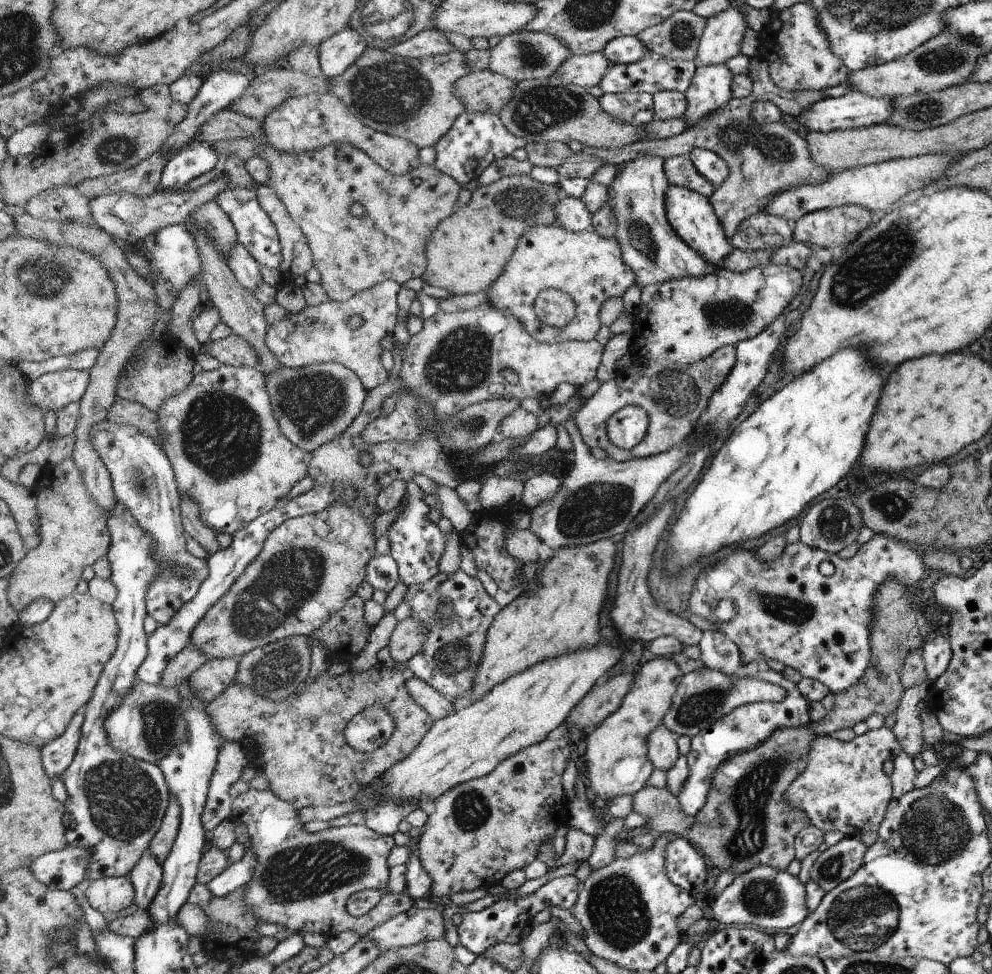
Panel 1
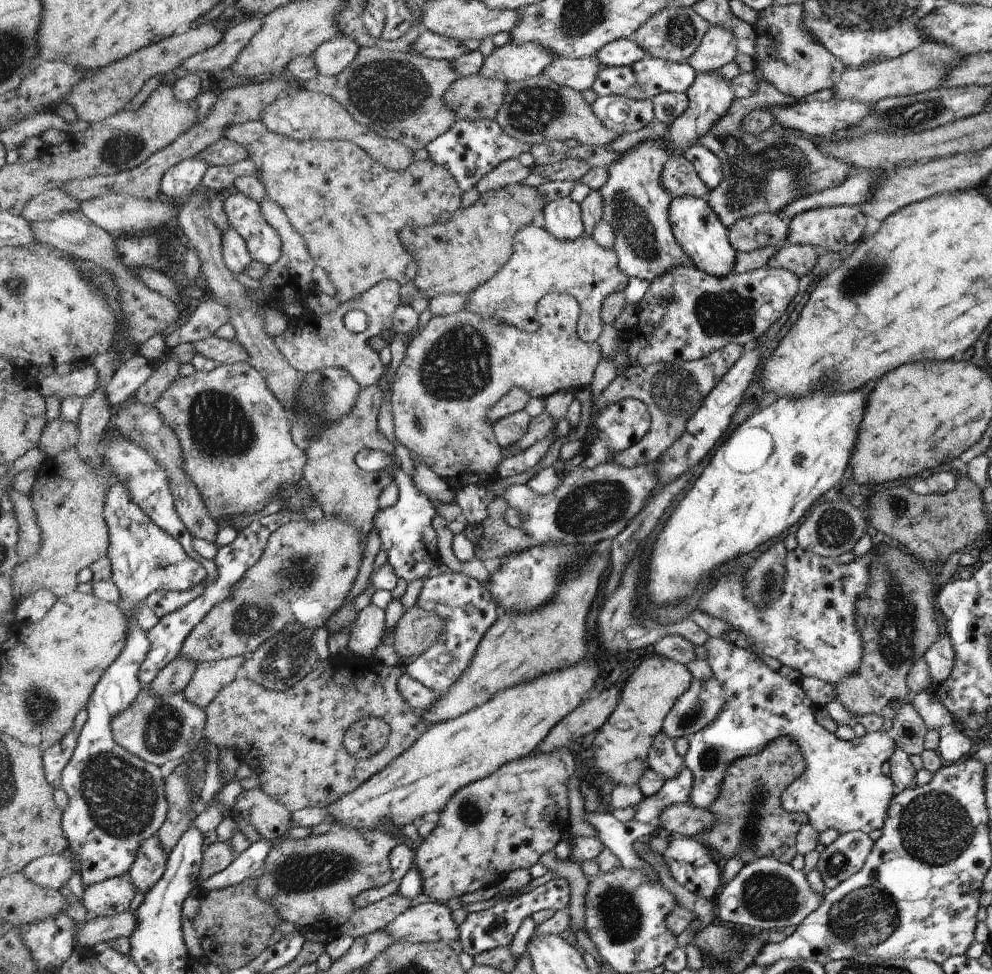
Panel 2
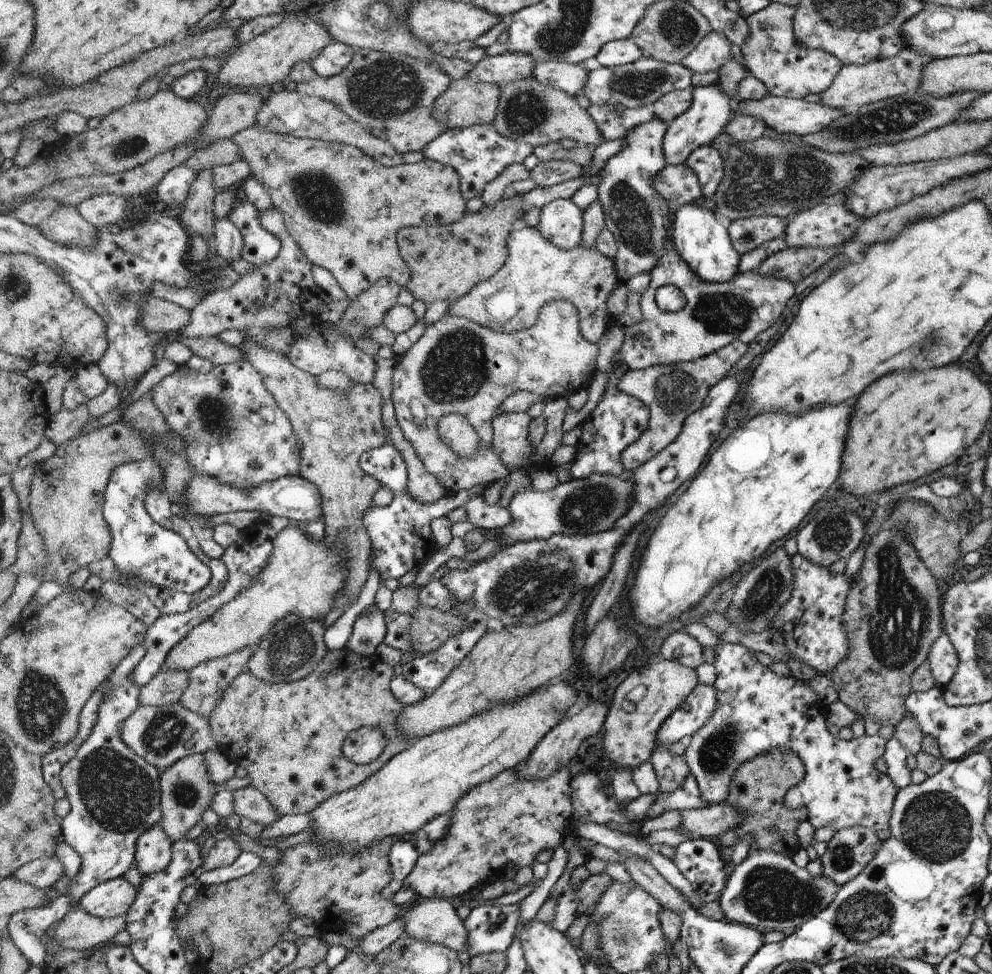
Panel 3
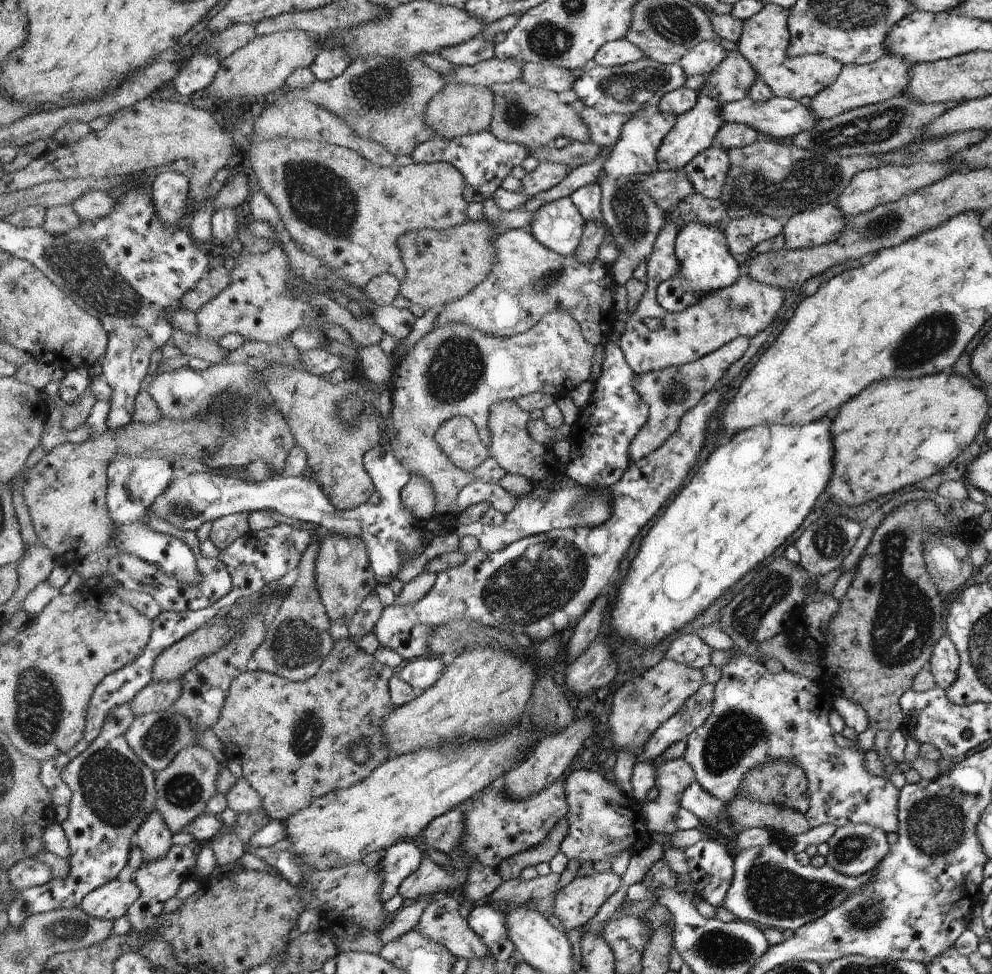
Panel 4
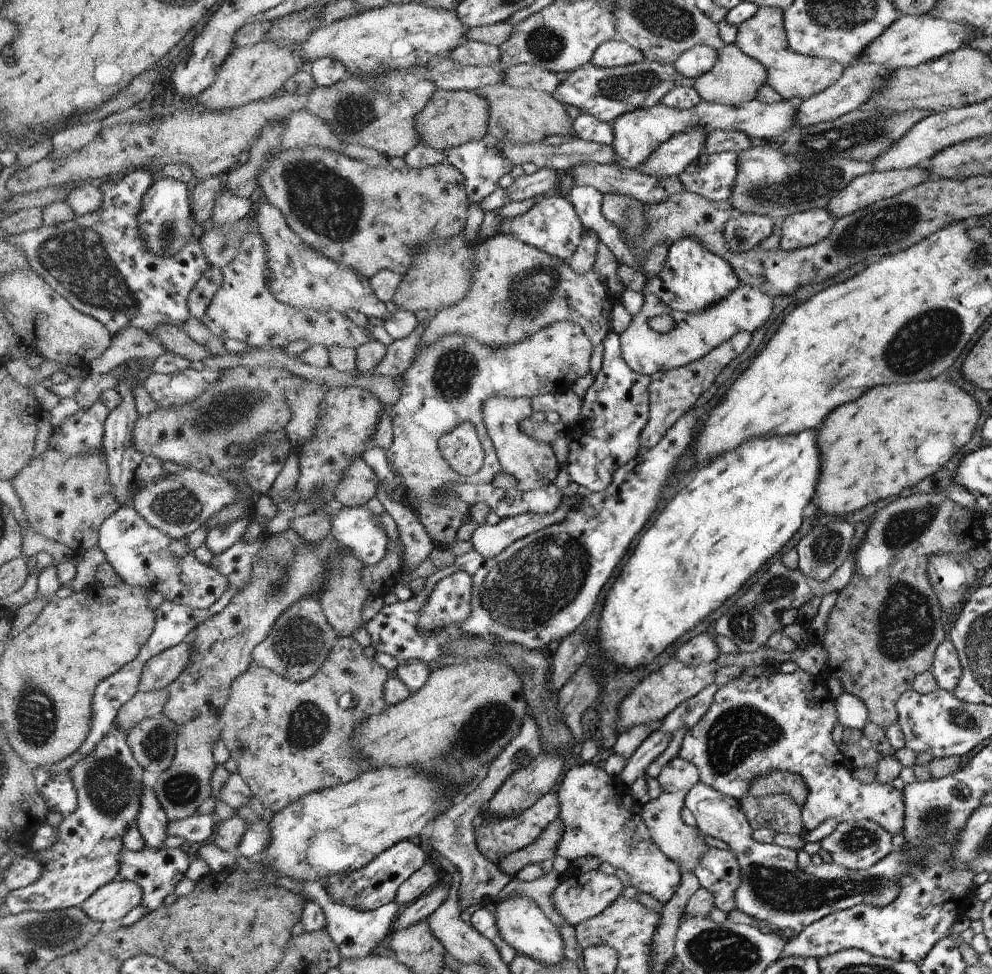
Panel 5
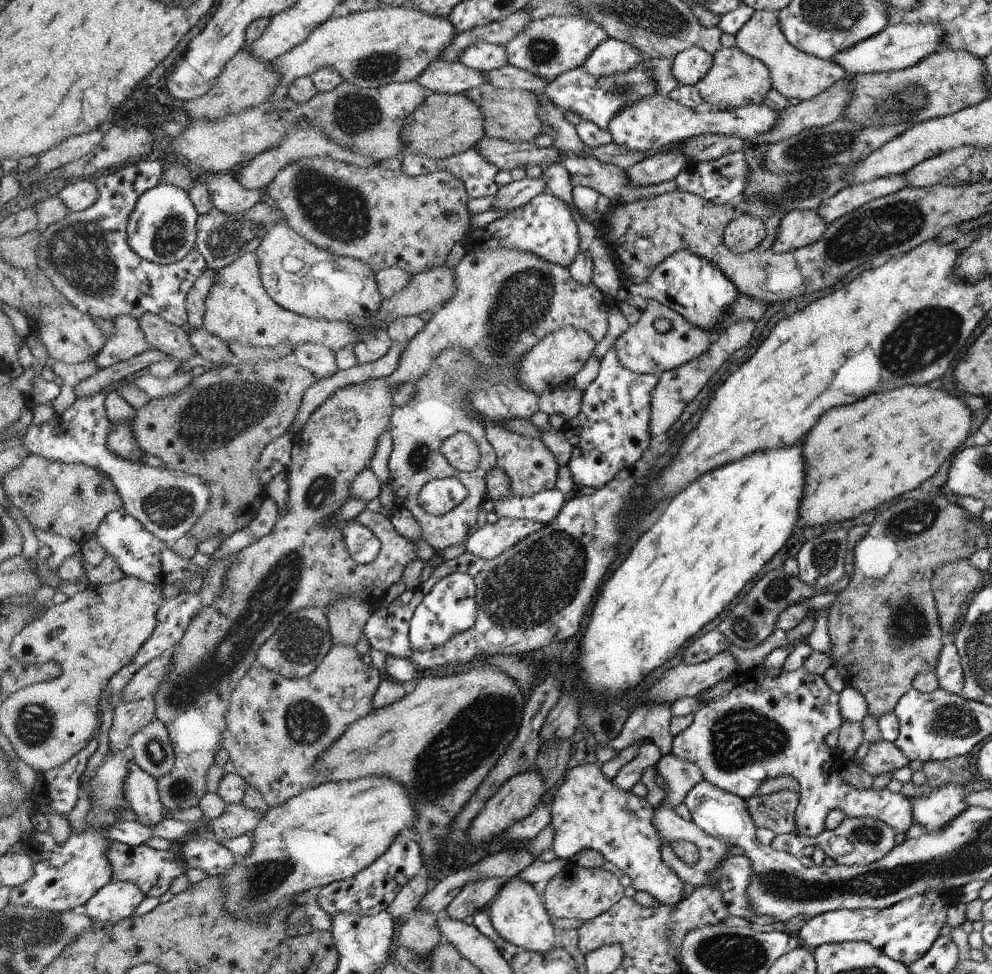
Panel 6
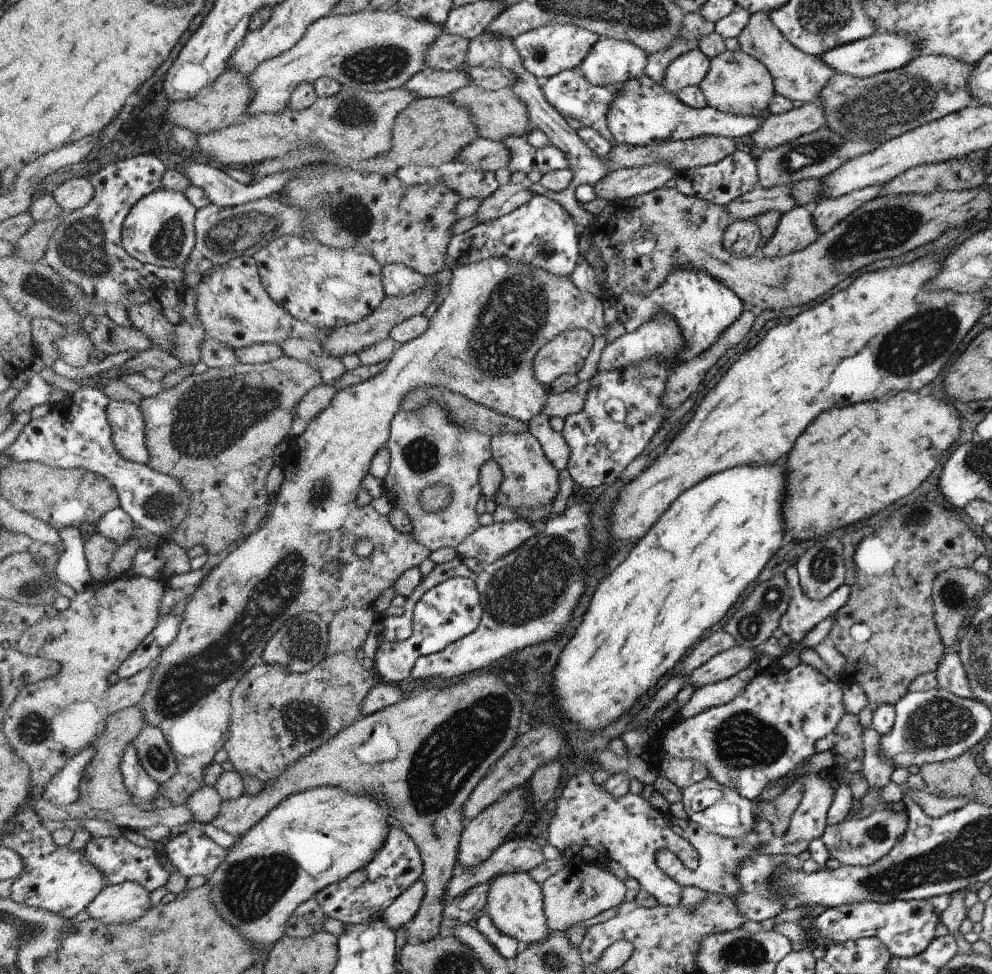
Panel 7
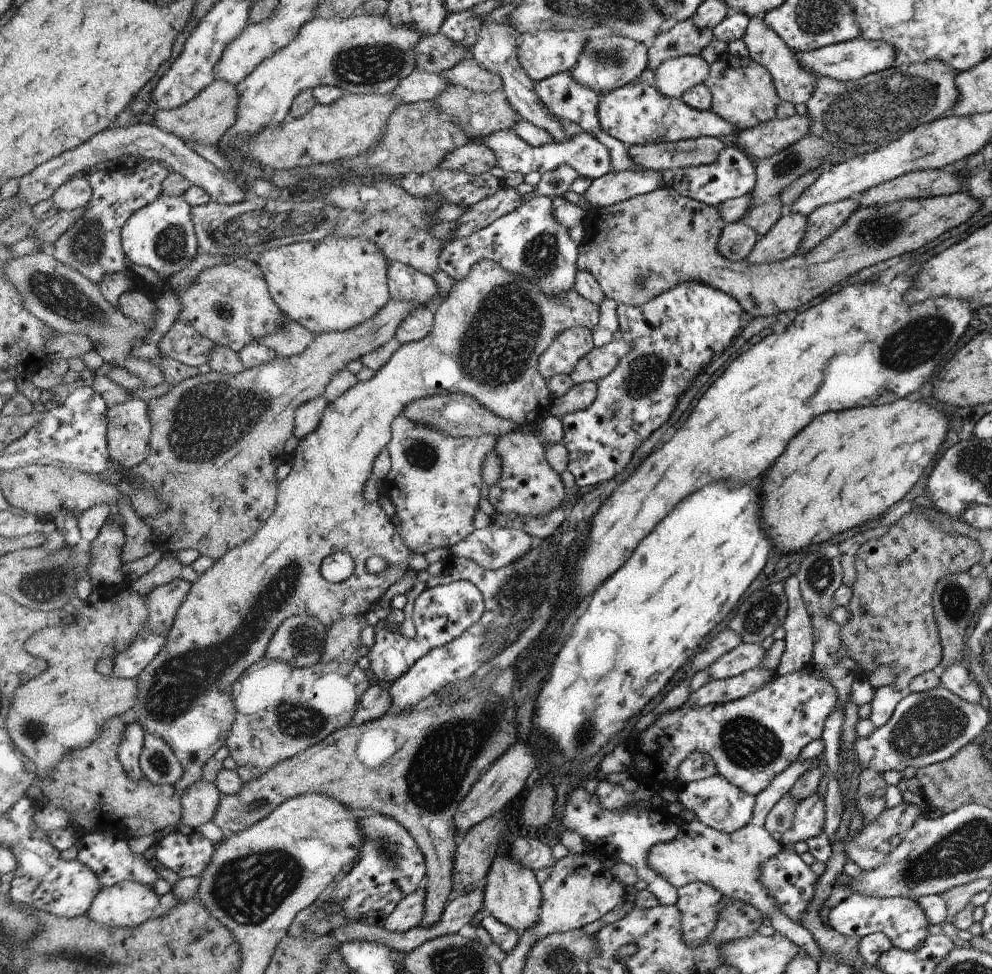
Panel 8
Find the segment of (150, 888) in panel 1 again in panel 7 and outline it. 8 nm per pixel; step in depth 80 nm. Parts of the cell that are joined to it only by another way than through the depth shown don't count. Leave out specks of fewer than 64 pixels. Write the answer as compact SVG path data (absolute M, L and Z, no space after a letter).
M132 743L126 747L122 770L133 804L145 811L154 810L153 800L160 790L160 785L144 770L137 748Z

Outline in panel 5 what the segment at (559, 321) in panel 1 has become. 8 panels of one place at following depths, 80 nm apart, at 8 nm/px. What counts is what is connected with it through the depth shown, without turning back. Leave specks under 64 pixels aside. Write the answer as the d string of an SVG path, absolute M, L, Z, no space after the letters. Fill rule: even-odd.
M562 321L543 327L525 341L503 347L487 347L484 343L479 343L476 339L471 339L466 335L446 335L430 347L418 348L415 358L402 374L403 389L400 398L390 408L390 416L393 418L393 441L386 453L389 462L401 476L404 492L413 495L417 517L436 547L443 548L454 544L458 530L470 520L466 510L471 505L470 503L464 504L464 512L454 512L454 500L444 498L440 503L437 502L439 490L445 489L447 482L473 485L491 484L494 476L501 471L496 448L489 437L483 418L484 402L490 397L532 398L543 394L569 391L578 377L588 373L593 346L592 340L581 326ZM466 421L474 425L485 452L482 468L473 475L460 475L452 470L444 460L437 444L441 436L448 434Z

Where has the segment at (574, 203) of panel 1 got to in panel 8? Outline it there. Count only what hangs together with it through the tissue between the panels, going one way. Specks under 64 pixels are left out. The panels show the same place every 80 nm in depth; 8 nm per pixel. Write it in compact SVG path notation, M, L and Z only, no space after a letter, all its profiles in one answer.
M538 196L529 202L521 204L517 209L512 210L504 217L495 220L492 225L479 230L472 236L457 238L446 242L441 250L440 265L438 270L446 272L456 283L464 281L470 274L473 265L482 259L490 259L497 262L510 274L530 281L550 298L562 299L569 291L575 288L579 268L577 258L580 256L580 246L570 236L569 228L562 226L553 216L553 199L549 196Z

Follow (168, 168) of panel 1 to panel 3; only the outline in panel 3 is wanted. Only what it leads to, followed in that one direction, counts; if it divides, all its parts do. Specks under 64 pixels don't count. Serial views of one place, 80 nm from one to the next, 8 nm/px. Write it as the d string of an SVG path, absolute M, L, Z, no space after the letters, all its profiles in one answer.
M184 164L171 168L155 186L160 200L174 208L189 197L189 190L197 178L197 172Z

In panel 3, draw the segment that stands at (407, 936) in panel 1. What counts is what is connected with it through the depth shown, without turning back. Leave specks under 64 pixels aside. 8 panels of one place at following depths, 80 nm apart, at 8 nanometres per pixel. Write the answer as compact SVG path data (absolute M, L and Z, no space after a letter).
M426 899L402 916L405 932L412 938L449 946L458 952L469 950L469 931L447 899Z

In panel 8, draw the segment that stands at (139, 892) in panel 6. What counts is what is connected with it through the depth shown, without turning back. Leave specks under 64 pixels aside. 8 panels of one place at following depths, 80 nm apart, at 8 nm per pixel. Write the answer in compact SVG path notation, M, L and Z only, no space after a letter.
M122 881L103 888L88 915L108 927L133 929L157 916L159 902L160 896L152 886Z

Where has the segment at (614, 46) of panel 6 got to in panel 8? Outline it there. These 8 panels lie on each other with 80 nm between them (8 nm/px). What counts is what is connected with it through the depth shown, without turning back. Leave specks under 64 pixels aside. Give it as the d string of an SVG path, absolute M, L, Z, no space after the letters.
M622 35L590 37L585 42L580 60L570 70L573 80L582 87L598 93L620 89L641 76L649 66L649 53L644 43Z

